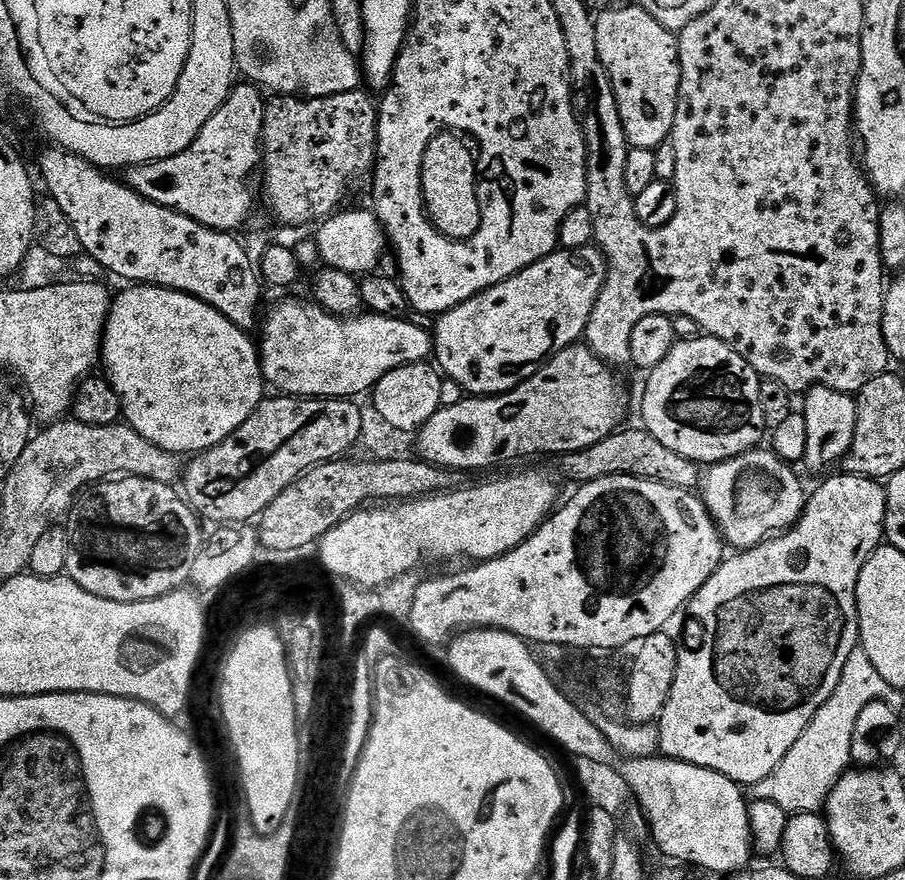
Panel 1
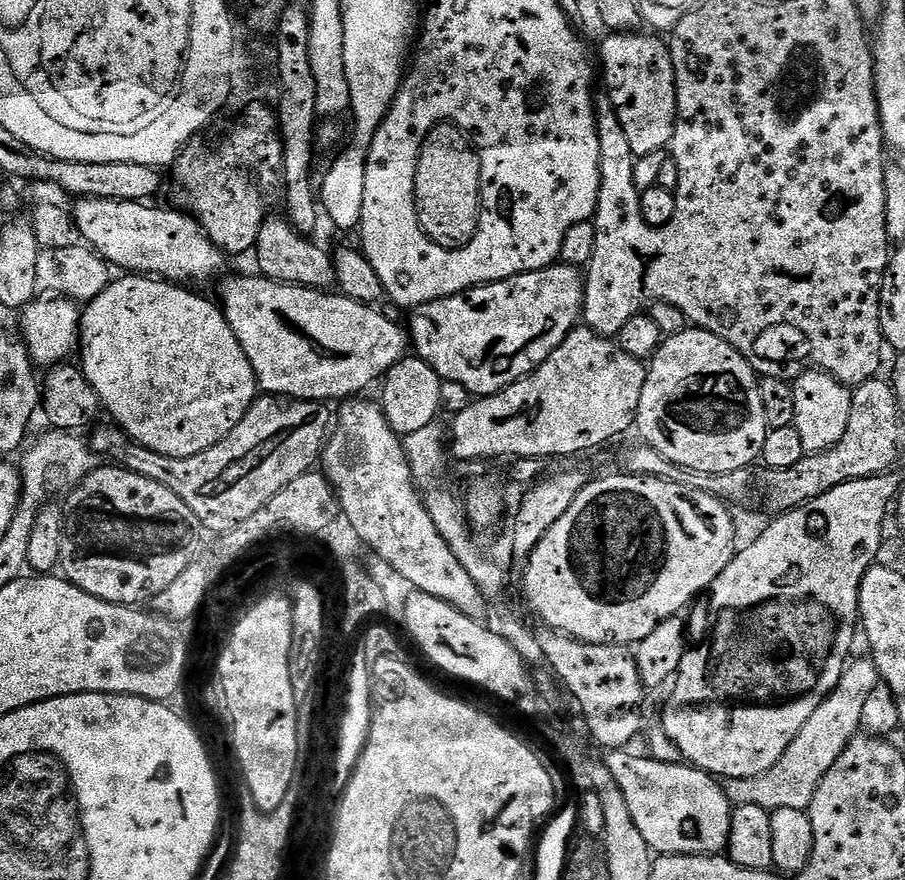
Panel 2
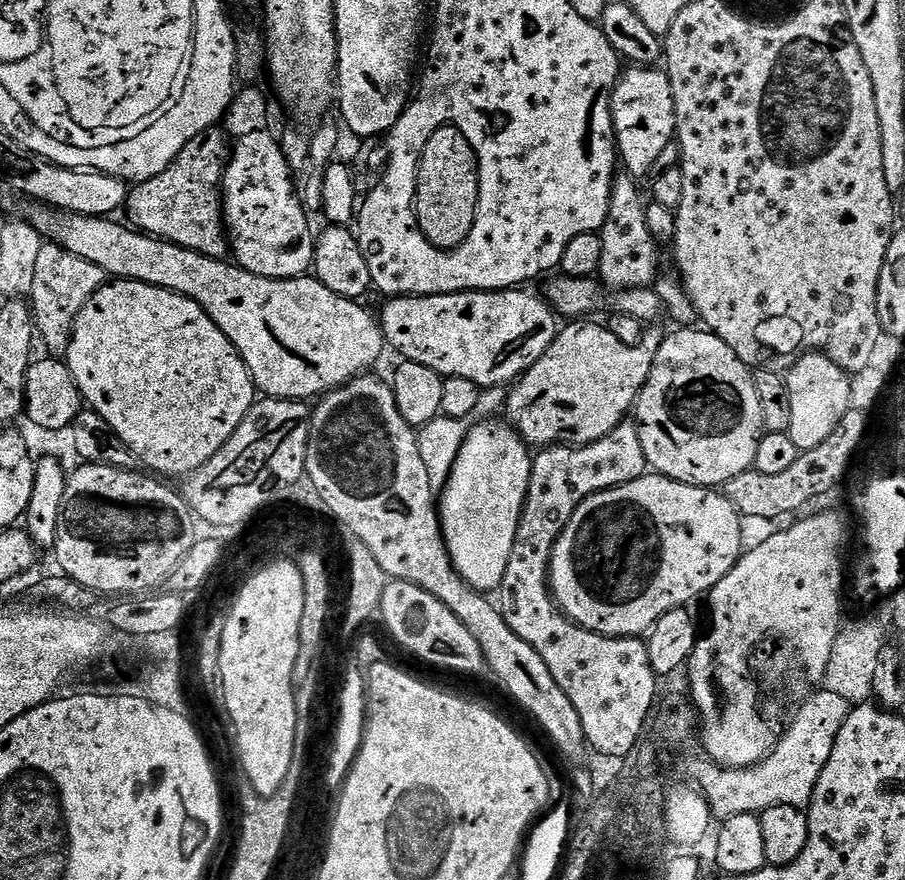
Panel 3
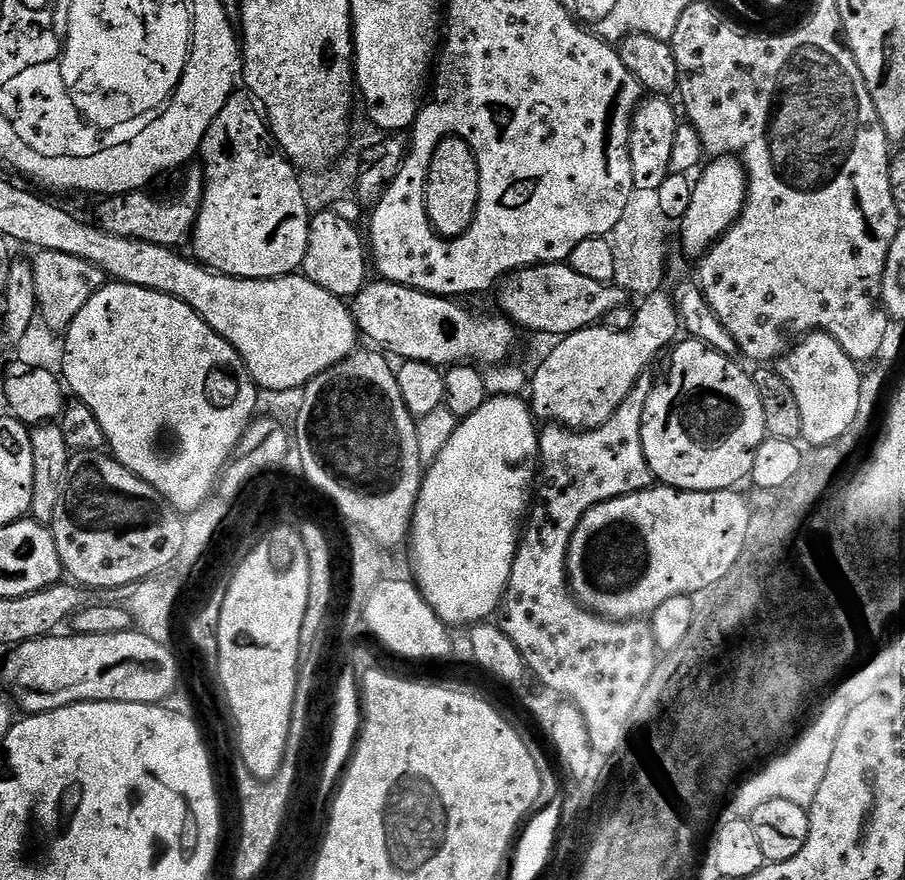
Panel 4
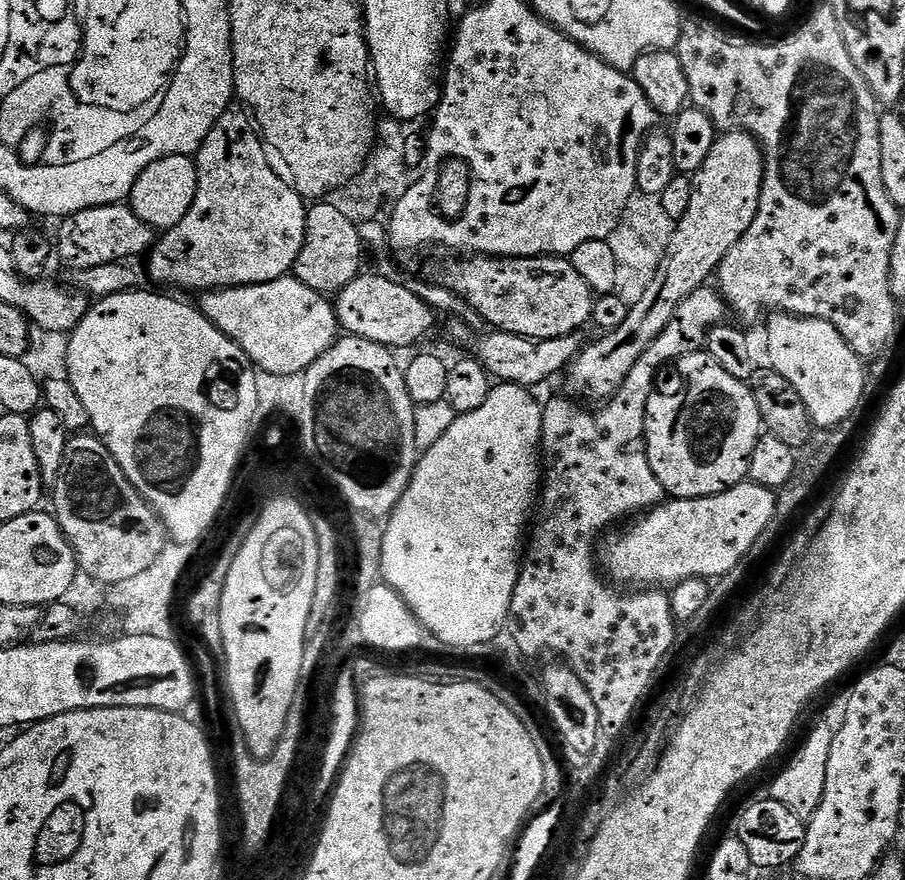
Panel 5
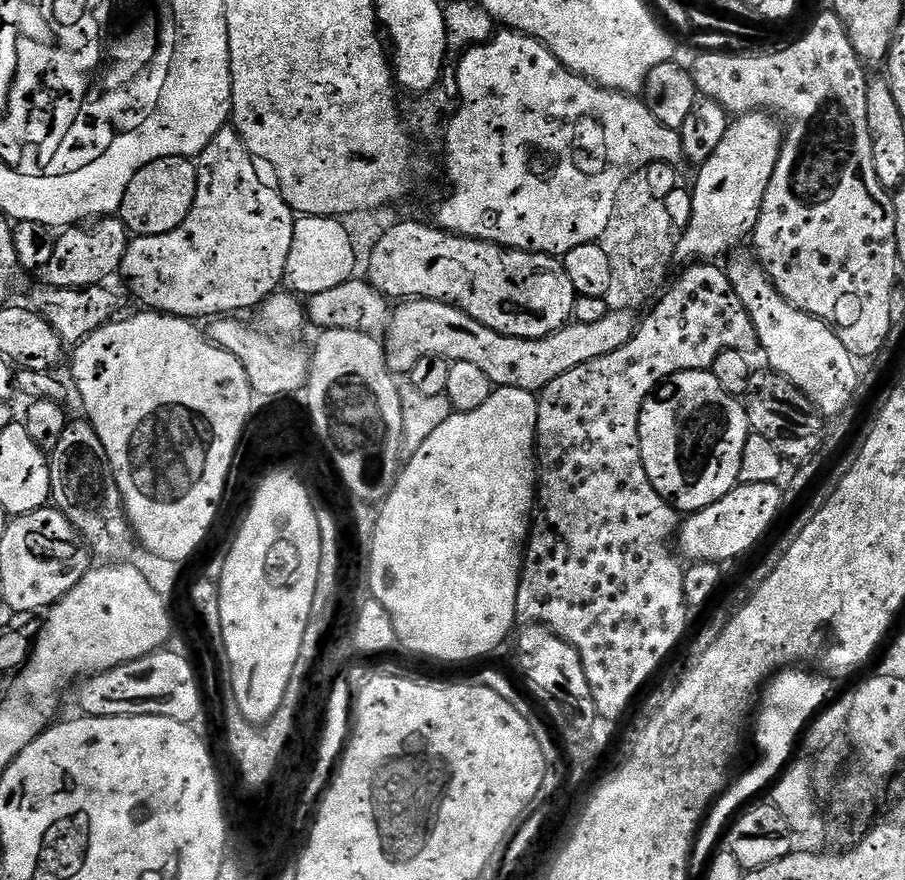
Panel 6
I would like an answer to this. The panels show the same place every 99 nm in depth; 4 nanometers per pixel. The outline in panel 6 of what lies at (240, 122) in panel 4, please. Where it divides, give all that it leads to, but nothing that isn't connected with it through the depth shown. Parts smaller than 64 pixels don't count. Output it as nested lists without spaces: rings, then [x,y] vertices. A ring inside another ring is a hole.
[[[224,127],[206,150],[198,154],[197,196],[186,220],[172,233],[129,239],[119,275],[128,279],[129,290],[144,303],[141,305],[145,309],[184,316],[193,322],[203,321],[203,316],[224,318],[229,314],[244,314],[240,312],[247,308],[259,309],[283,285],[296,216],[275,187],[267,188],[260,181],[256,167],[257,161],[235,127]]]

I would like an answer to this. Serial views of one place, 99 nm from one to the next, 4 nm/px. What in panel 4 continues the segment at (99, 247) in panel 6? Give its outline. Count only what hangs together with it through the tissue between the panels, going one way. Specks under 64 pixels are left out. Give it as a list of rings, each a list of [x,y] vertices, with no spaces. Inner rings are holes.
[[[189,167],[184,176],[184,193],[172,196],[168,204],[164,200],[155,200],[151,191],[124,192],[121,196],[110,196],[99,201],[100,209],[94,217],[95,223],[103,232],[109,232],[122,238],[134,238],[142,242],[154,242],[163,248],[175,249],[189,239],[192,229],[196,226],[196,219],[202,206],[204,197],[203,167]]]

